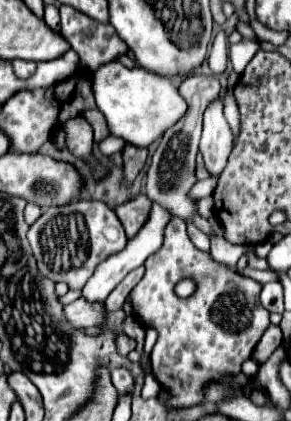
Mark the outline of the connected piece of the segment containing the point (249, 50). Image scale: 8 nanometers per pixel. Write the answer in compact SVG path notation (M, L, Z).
M246 38L240 44L230 46L230 62L232 62L232 68L238 76L242 76L246 64L252 60L252 56L258 52L258 48L260 48L258 42L252 42Z

